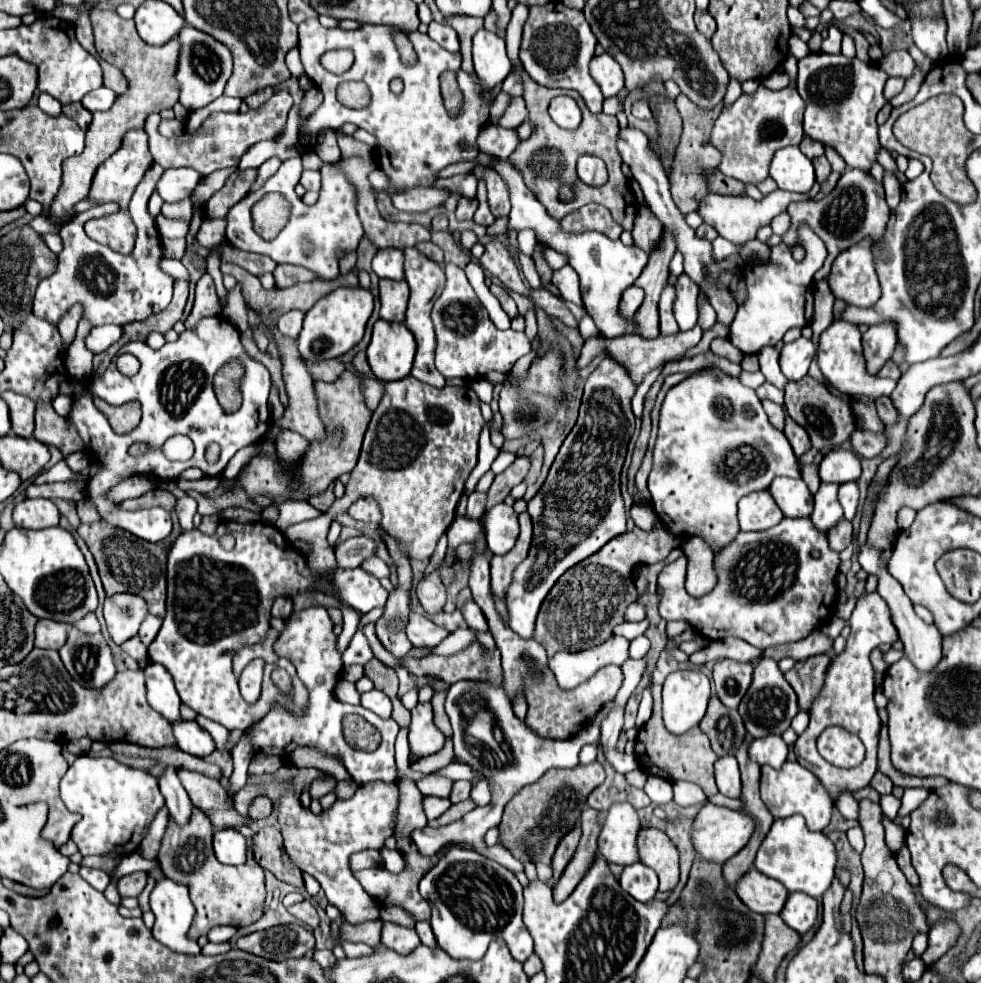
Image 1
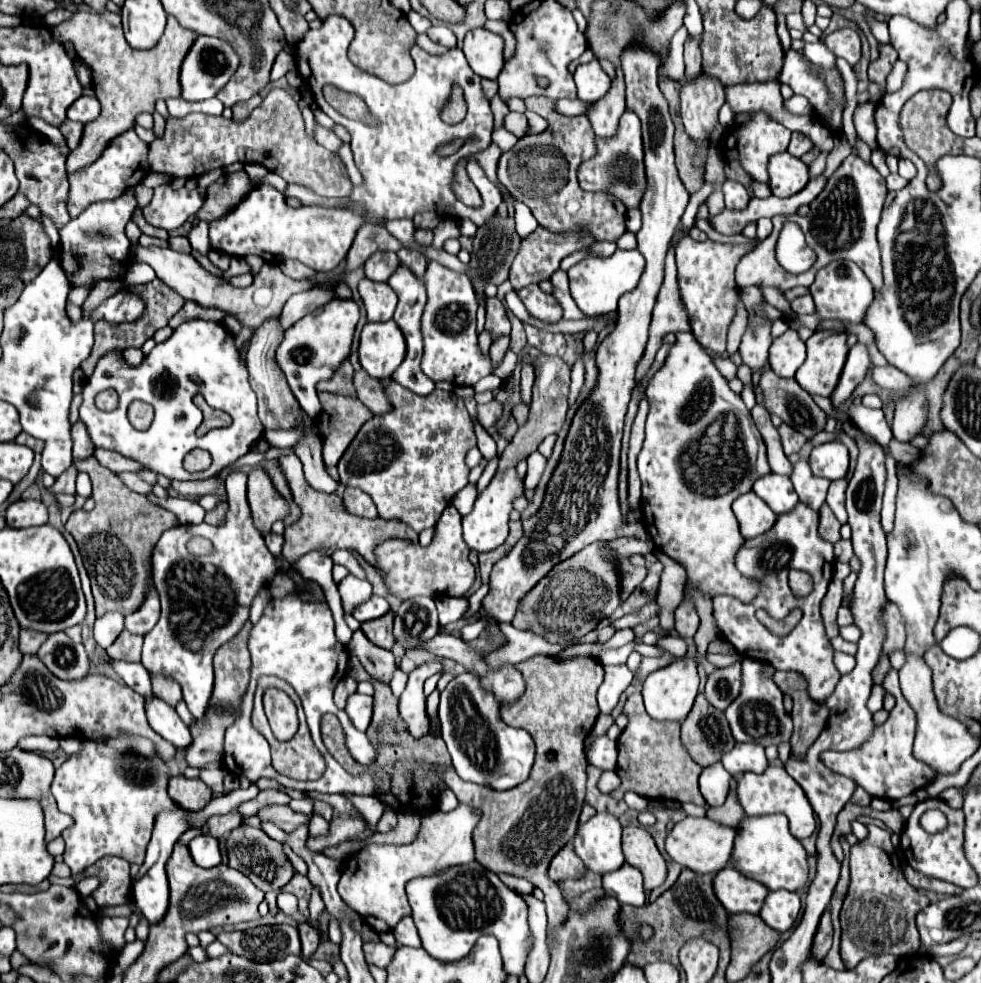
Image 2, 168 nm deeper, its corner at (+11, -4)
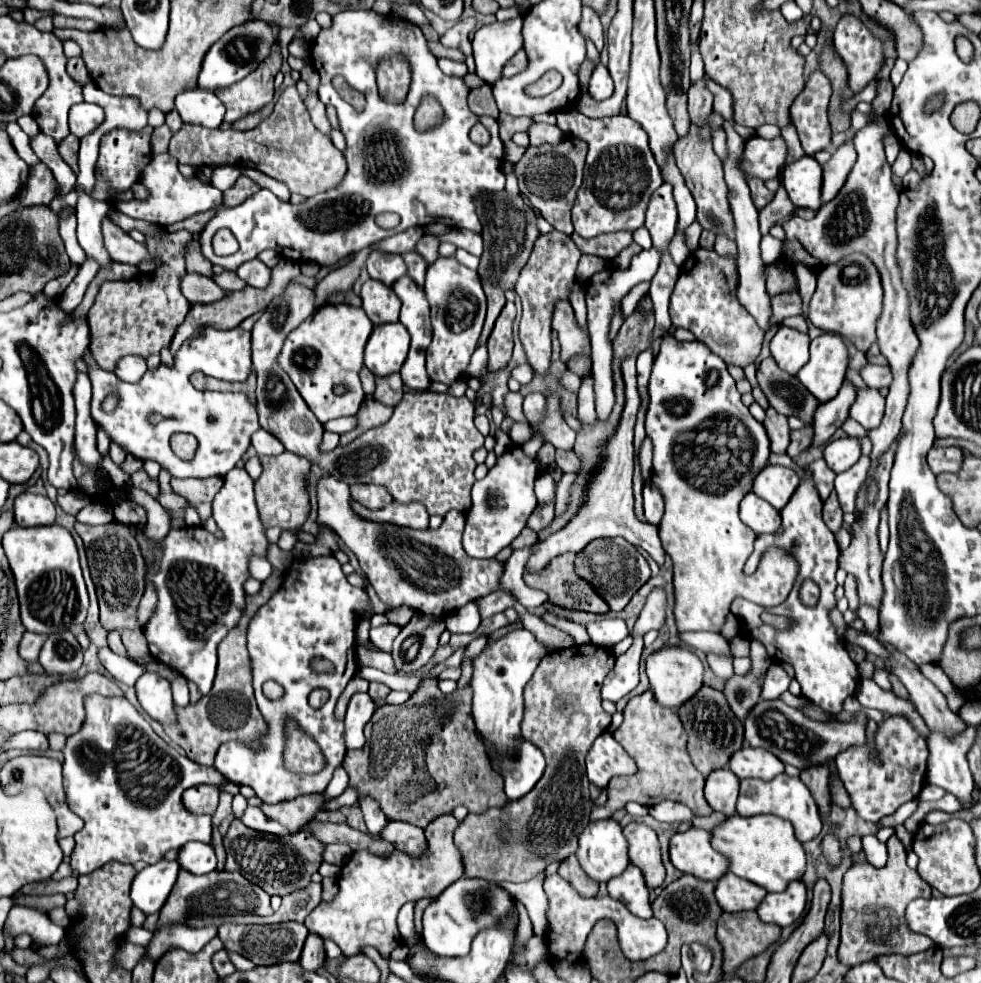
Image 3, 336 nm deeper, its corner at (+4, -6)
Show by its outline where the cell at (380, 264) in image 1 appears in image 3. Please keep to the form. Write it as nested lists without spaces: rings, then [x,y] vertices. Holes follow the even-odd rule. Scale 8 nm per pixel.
[[[371,252],[367,258],[367,272],[373,280],[383,282],[385,286],[393,286],[399,278],[407,274],[407,266],[403,264],[403,258],[399,254],[387,254],[387,252]]]

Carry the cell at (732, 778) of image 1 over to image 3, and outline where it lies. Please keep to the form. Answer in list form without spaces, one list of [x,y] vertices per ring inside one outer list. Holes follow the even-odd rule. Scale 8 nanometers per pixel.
[[[729,768],[715,770],[707,776],[705,798],[715,812],[733,816],[735,804],[737,804],[737,794],[739,794],[739,778]]]

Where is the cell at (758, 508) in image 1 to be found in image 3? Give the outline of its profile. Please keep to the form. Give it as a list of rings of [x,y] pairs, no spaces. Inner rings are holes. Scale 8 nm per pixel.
[[[749,492],[741,500],[739,516],[757,534],[775,534],[777,528],[781,526],[779,512],[771,504],[767,504],[759,496],[755,496],[753,492]]]

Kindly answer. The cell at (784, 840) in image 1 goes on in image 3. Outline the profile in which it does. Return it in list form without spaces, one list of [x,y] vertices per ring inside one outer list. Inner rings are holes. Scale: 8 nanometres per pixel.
[[[739,814],[723,820],[711,830],[711,846],[729,860],[729,870],[767,892],[783,892],[791,880],[801,880],[805,872],[805,850],[795,840],[787,820],[771,814],[743,818]]]

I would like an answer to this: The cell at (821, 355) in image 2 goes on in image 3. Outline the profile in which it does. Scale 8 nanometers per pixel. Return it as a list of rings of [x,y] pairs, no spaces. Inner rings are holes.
[[[821,334],[811,340],[809,362],[797,372],[799,382],[819,400],[837,396],[847,370],[847,348],[837,334]]]

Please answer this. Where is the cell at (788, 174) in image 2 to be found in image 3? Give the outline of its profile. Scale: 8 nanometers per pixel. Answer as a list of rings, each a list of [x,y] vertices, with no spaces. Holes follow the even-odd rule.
[[[803,156],[783,170],[783,186],[799,208],[817,210],[821,206],[821,182],[821,164],[811,156]]]

